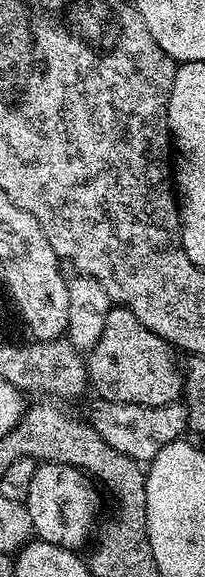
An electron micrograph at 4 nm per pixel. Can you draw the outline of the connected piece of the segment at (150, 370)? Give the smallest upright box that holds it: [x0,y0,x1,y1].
[87,306,183,406]

